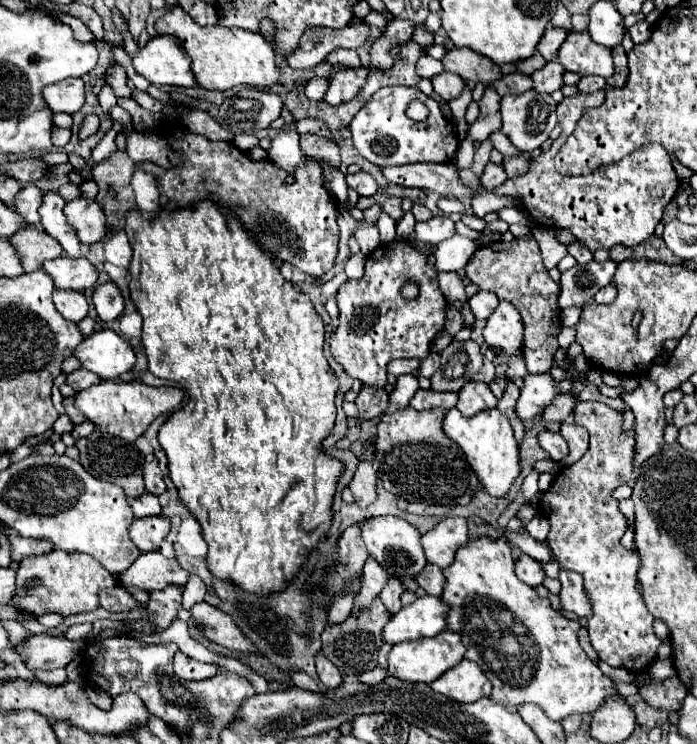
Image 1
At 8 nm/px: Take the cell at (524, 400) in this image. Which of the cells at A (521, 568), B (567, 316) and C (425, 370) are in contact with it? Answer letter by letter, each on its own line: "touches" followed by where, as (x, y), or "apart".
A: apart
B: apart
C: apart

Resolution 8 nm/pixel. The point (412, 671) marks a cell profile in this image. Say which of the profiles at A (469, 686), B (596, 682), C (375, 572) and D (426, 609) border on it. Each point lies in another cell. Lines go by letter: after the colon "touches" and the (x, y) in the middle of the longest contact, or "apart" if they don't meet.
A: touches (446, 670)
B: touches (461, 639)
C: apart
D: touches (419, 639)

